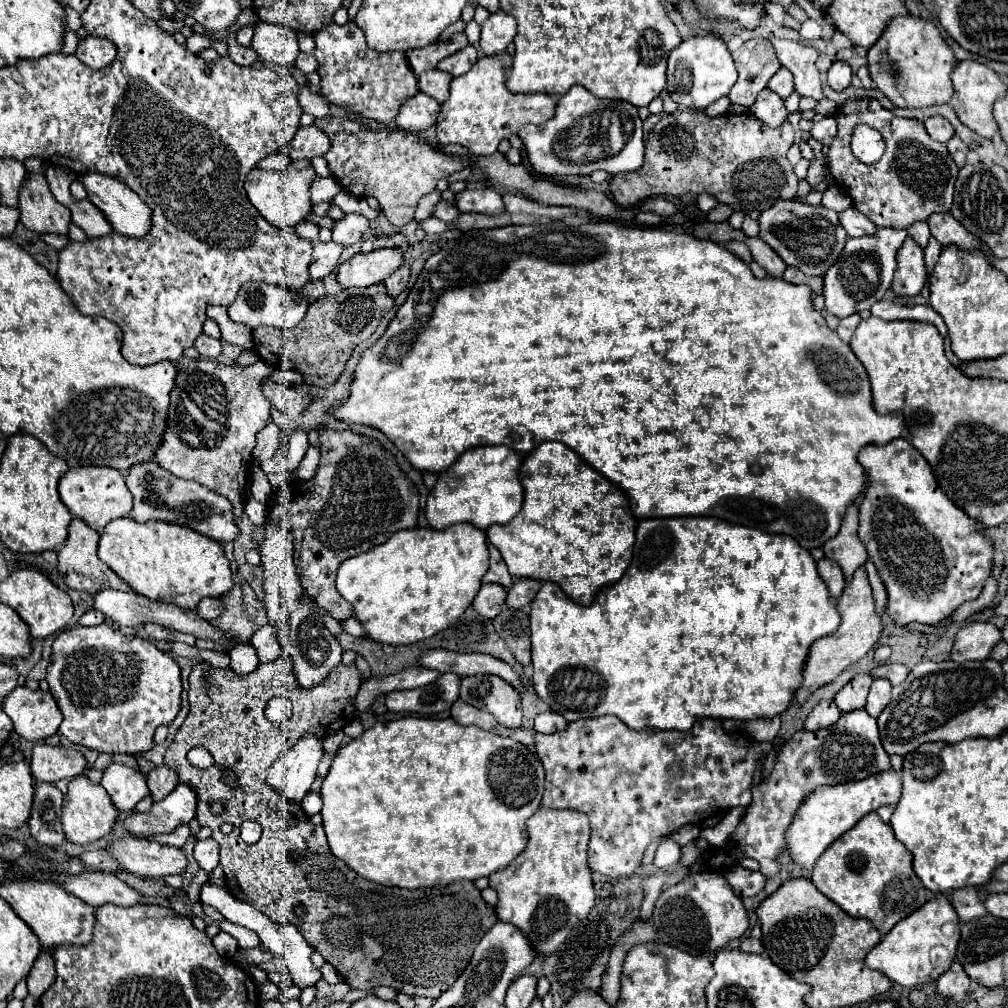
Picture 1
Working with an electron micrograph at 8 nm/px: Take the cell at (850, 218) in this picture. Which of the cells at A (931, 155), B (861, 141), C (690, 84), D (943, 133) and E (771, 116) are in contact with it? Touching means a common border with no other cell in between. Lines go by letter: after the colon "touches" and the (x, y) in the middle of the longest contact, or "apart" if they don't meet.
A: touches (865, 215)
B: apart
C: apart
D: apart
E: apart

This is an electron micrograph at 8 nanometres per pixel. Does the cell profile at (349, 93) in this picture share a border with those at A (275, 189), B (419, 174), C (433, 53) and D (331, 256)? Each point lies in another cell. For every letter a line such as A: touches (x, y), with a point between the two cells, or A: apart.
A: apart
B: touches (352, 115)
C: touches (409, 65)
D: apart

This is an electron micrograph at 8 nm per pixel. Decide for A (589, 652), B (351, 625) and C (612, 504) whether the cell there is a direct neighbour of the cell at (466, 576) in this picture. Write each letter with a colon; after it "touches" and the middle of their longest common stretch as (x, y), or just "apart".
A: apart
B: touches (363, 626)
C: touches (486, 537)

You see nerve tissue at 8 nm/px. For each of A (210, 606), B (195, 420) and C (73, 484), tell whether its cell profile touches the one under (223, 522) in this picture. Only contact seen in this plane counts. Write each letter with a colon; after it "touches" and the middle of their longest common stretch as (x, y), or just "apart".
A: apart
B: touches (199, 484)
C: touches (130, 491)

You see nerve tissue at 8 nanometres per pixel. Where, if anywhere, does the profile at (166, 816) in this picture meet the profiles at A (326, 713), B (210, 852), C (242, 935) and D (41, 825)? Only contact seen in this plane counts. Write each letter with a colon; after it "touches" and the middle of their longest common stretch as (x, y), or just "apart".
A: touches (195, 796)
B: apart
C: apart
D: apart

